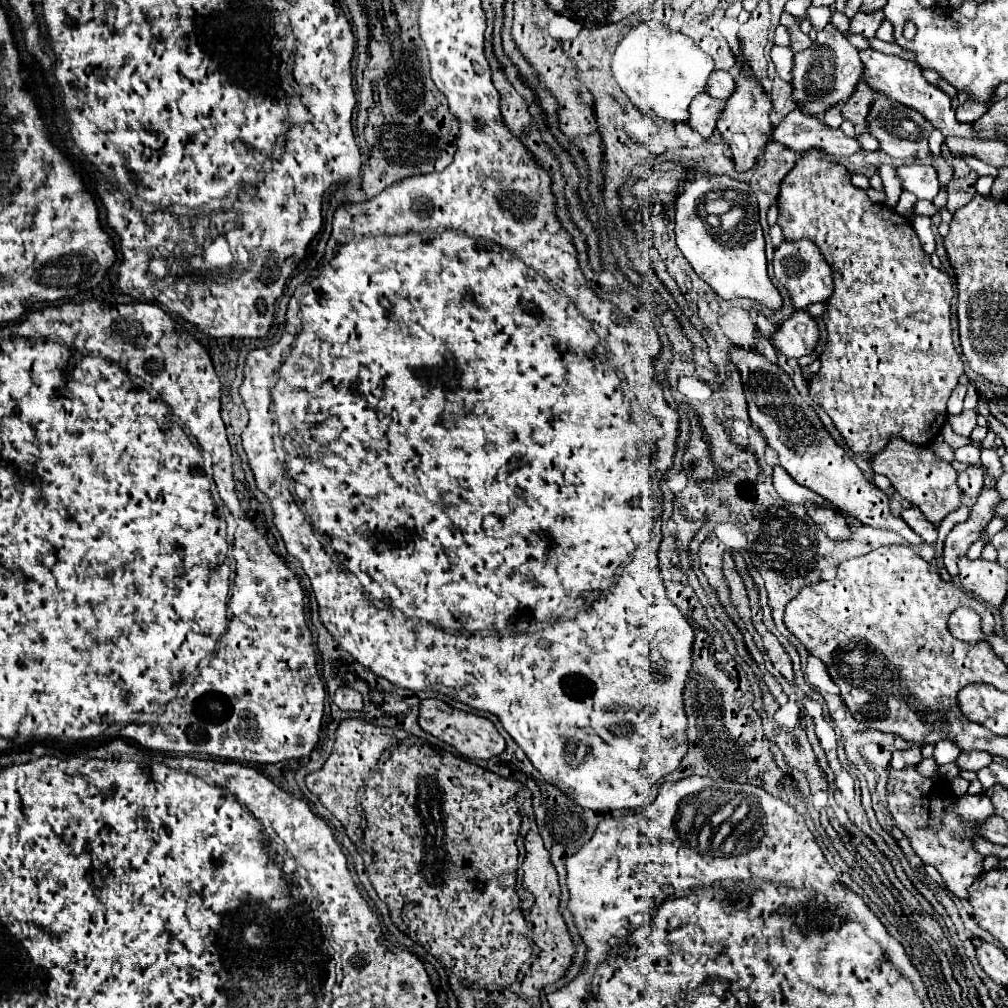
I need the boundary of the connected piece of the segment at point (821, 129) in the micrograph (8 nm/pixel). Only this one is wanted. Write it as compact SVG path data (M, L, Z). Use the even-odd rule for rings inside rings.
M795 108L783 118L783 122L775 128L773 140L799 154L817 148L833 158L851 156L861 150L857 138L847 138L841 128L829 128L819 118L805 114L803 108Z

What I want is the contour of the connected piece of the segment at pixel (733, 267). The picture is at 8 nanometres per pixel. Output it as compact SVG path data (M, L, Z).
M697 172L691 180L683 182L683 192L677 196L675 208L677 246L695 274L709 284L717 296L723 300L749 298L771 310L781 308L783 298L767 276L759 208L749 184L741 184L729 176Z

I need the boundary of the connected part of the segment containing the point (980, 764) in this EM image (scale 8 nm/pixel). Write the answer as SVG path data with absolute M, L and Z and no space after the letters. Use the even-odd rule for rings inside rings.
M961 752L961 756L957 758L957 764L961 770L973 770L979 772L981 768L989 766L993 762L993 756L989 752Z

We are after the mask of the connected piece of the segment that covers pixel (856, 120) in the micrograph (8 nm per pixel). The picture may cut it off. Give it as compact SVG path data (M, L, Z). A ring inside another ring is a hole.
M857 82L853 96L843 106L843 118L851 120L855 126L863 124L867 120L873 100L875 100L875 92L865 82Z

